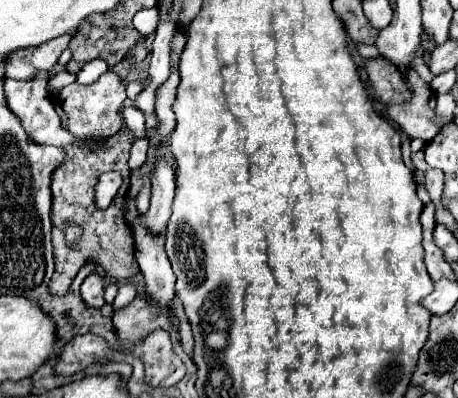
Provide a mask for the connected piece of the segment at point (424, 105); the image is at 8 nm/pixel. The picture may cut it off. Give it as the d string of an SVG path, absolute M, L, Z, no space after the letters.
M414 69L408 71L406 81L412 85L414 97L408 103L402 105L388 105L388 117L412 139L420 137L422 141L430 141L436 137L442 129L440 123L434 121L434 109L436 109L436 97L432 89L414 73Z

